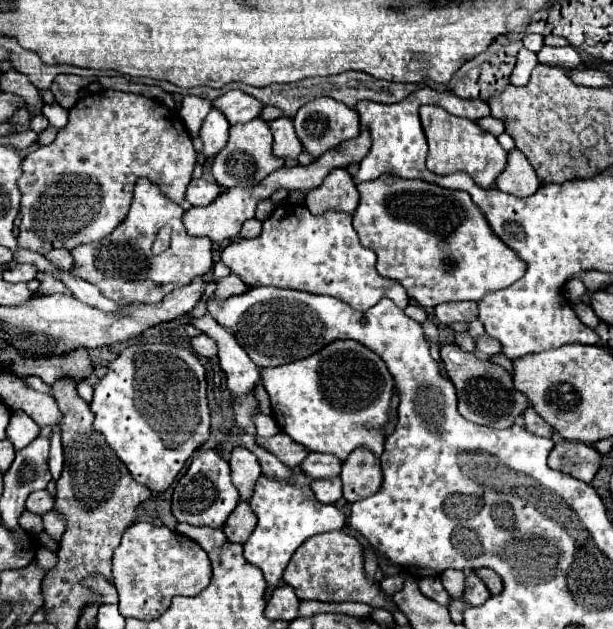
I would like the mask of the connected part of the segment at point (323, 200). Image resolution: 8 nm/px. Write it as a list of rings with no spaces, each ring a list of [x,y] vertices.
[[[336,169],[320,187],[306,193],[306,207],[312,215],[326,211],[354,213],[358,207],[358,191],[346,169]]]

